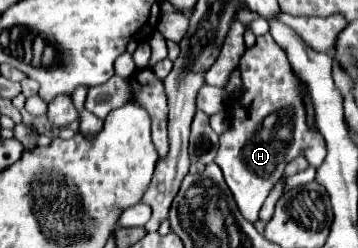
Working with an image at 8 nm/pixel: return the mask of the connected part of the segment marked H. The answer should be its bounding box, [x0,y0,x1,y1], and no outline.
[215,34,325,222]

